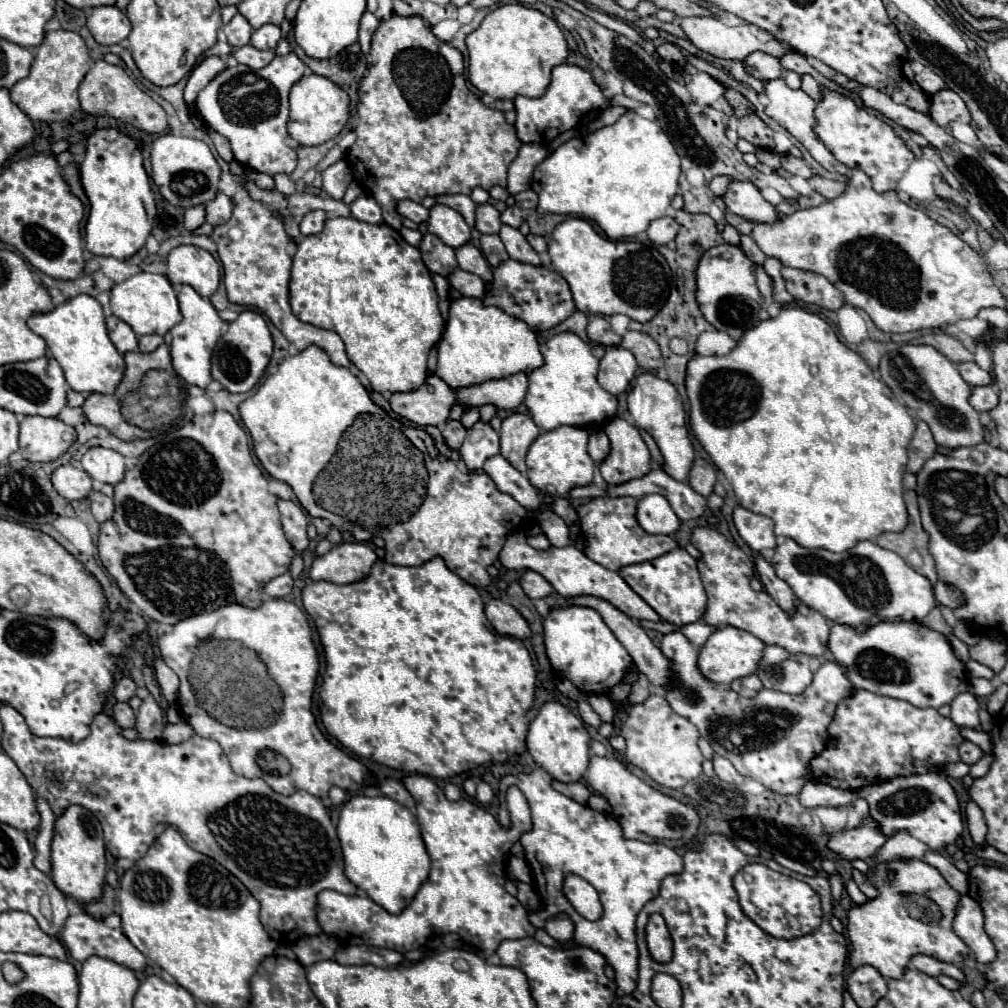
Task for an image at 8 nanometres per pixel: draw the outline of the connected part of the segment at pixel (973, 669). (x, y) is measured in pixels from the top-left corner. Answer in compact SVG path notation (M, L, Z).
M970 660L968 664L966 664L966 668L968 668L968 674L970 676L982 676L982 678L994 678L994 672L988 668L988 666L984 666L984 664L980 664L980 662L976 662L976 660Z

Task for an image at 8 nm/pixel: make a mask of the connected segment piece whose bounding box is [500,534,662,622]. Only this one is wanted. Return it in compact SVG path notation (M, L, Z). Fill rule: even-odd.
M510 534L500 552L500 562L502 562L502 566L506 566L510 570L534 570L534 572L542 574L554 586L554 590L568 600L576 598L576 596L596 596L596 598L610 602L614 608L618 608L620 612L624 612L630 618L662 622L662 618L620 578L618 572L608 570L602 564L590 560L576 546L564 546L564 548L550 546L548 550L536 550L528 544L524 534Z

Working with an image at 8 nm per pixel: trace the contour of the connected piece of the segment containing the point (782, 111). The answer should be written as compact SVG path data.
M778 78L778 80L770 80L768 86L766 86L766 96L770 100L770 104L766 106L766 114L770 118L774 118L776 122L780 122L780 126L784 126L790 134L794 134L802 144L804 148L812 154L812 158L816 162L820 162L828 172L834 172L834 174L842 174L846 176L848 174L848 168L844 164L838 164L838 160L834 160L834 156L830 156L830 150L822 144L822 140L818 140L818 136L814 136L814 100L802 92L802 90L792 90L786 86L784 78Z

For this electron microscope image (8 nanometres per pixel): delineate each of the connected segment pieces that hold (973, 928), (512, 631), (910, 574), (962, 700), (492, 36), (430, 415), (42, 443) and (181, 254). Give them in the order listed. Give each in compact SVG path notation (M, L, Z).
M962 896L954 918L954 932L974 950L980 964L988 964L996 958L996 948L984 930L982 908L974 898Z
M488 600L486 618L490 620L490 624L494 626L494 630L498 634L512 636L512 638L518 638L518 640L530 638L530 634L532 634L524 616L514 606L510 606L502 600Z
M784 538L778 542L778 546L774 550L772 564L774 564L776 574L790 584L790 588L794 590L798 600L802 600L810 608L818 610L828 620L848 624L848 626L856 628L858 632L862 632L862 630L866 630L866 626L874 626L882 620L898 620L900 618L900 620L920 622L932 608L938 606L938 602L934 598L932 582L926 576L922 576L920 572L916 572L914 568L910 568L902 560L902 556L898 556L892 550L880 548L874 542L858 542L854 548L836 554L830 550L822 550L822 548L820 550L802 548L794 540Z
M962 692L958 694L952 704L952 714L950 718L958 724L958 726L968 726L968 728L980 728L980 718L978 718L978 700L972 692Z
M504 4L492 10L478 30L466 38L470 52L470 82L494 98L540 98L552 80L552 68L566 62L568 44L558 24L524 4Z
M430 374L418 390L396 392L390 398L392 410L418 426L446 424L454 404L454 390L436 374Z
M26 416L20 422L20 454L30 462L52 462L76 442L76 430L60 418Z
M178 246L168 254L168 280L190 284L200 296L210 298L220 284L220 266L214 256L196 246Z

